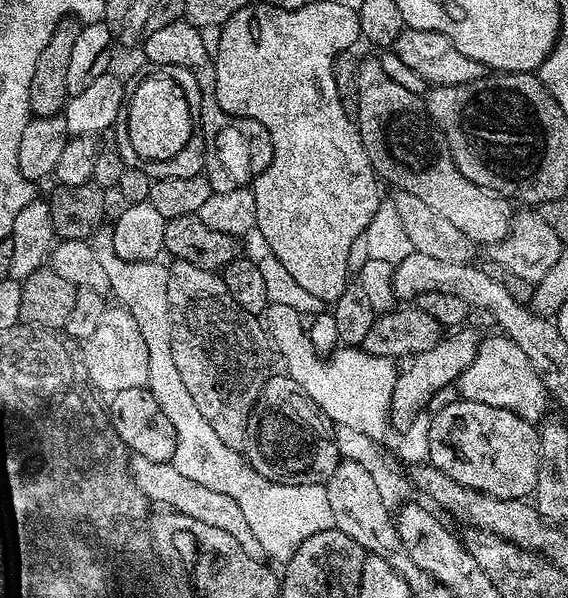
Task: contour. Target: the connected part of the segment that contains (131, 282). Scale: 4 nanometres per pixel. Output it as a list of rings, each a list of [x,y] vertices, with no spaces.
[[[104,234],[95,237],[94,247],[105,272],[117,272],[122,279],[128,280],[126,307],[141,324],[142,338],[146,338],[146,354],[150,354],[150,374],[146,386],[154,398],[158,398],[158,406],[162,406],[176,431],[174,463],[178,474],[186,474],[186,478],[199,482],[201,486],[210,486],[210,490],[218,490],[220,494],[234,498],[246,514],[246,524],[260,543],[261,553],[287,562],[306,538],[333,527],[327,487],[324,484],[270,482],[255,472],[251,463],[239,456],[241,453],[237,449],[226,446],[218,438],[210,423],[202,418],[201,411],[196,406],[192,408],[194,401],[190,398],[190,390],[186,390],[182,374],[178,374],[178,366],[174,366],[170,306],[166,302],[167,267],[160,262],[124,260],[114,250],[111,239]]]

